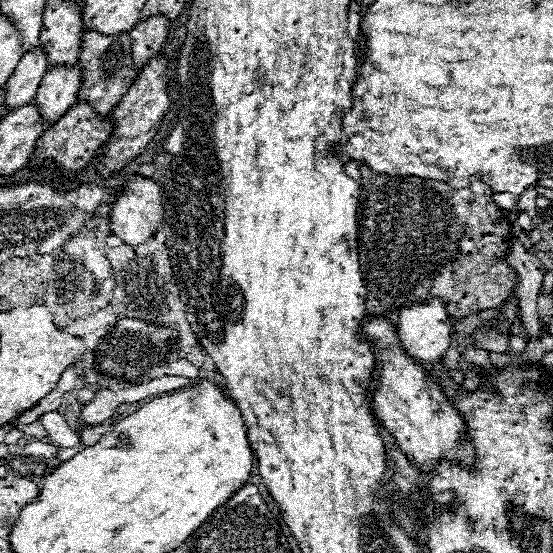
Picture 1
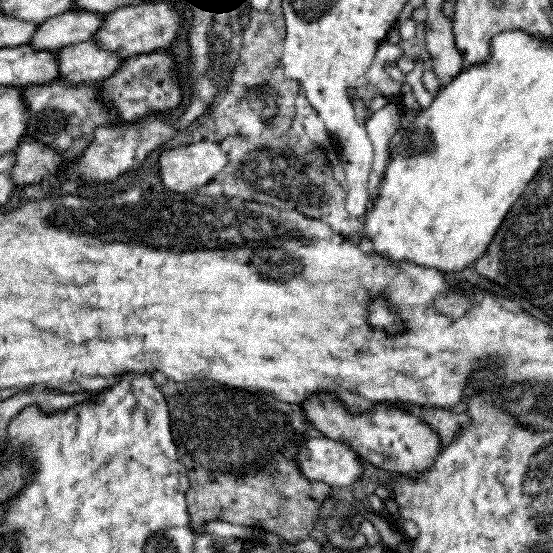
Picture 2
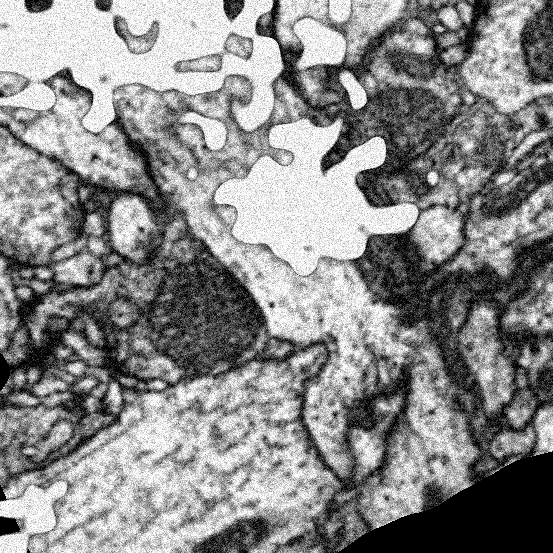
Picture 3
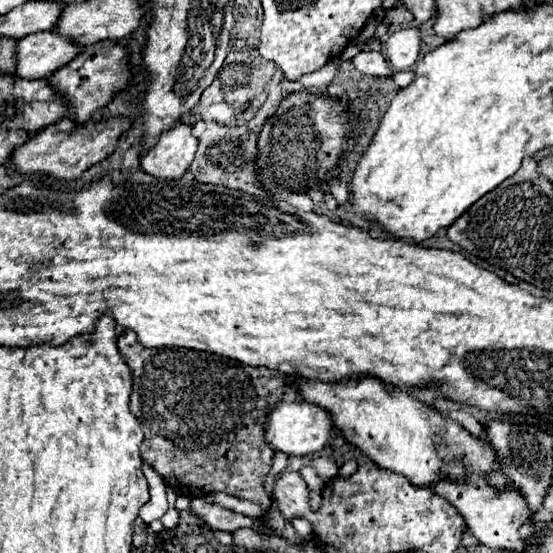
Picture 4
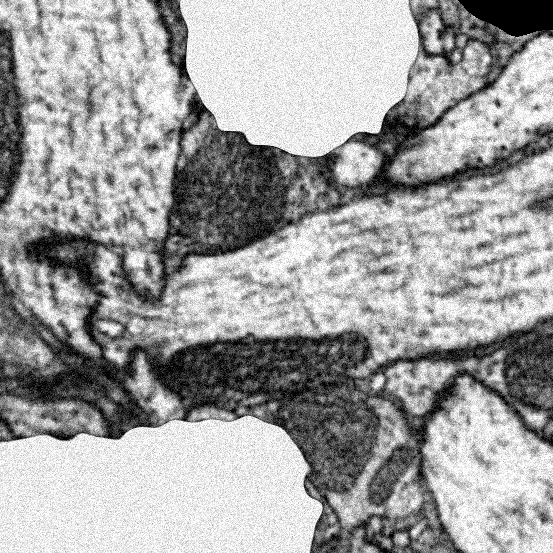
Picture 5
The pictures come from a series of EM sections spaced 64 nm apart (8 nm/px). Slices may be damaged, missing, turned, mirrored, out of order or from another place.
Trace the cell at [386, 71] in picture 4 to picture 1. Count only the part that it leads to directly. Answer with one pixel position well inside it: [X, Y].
[55, 422]

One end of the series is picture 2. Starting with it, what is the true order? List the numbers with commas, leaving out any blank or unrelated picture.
2, 1, 4, 3, 5

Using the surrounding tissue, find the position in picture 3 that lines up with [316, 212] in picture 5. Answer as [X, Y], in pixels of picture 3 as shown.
[188, 228]

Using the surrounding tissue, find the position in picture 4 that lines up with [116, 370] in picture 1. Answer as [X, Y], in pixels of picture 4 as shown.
[317, 124]

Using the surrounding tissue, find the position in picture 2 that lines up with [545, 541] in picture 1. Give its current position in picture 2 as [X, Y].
[521, 551]

